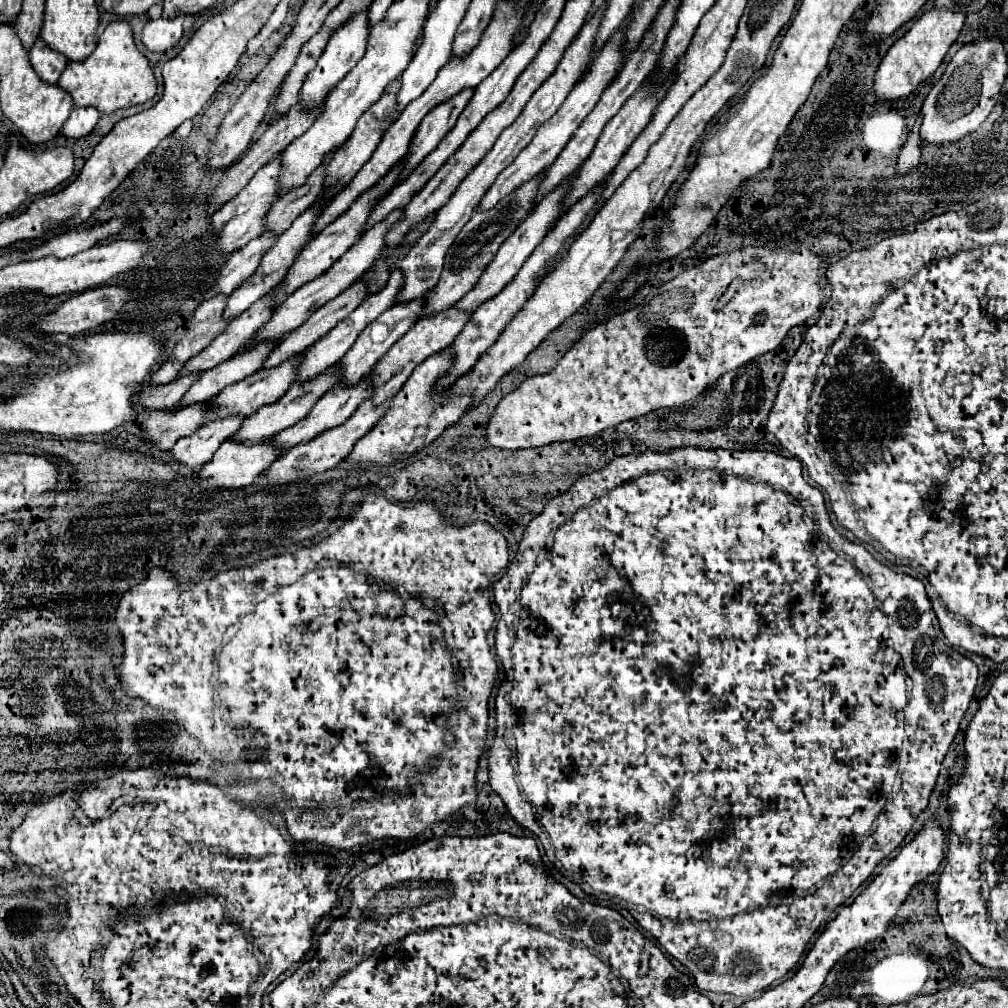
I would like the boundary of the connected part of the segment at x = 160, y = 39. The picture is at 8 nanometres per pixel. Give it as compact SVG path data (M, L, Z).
M175 16L175 18L155 18L147 20L141 40L151 52L165 52L173 48L181 36L183 36L183 18L185 16Z

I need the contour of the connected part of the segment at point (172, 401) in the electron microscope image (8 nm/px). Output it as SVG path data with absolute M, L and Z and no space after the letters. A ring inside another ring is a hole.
M189 372L183 374L179 378L175 378L169 384L159 384L159 386L145 386L143 392L139 394L139 402L151 410L155 408L171 408L175 406L181 396L185 396L185 392L193 386L193 382L197 382L197 378L201 376L201 372Z

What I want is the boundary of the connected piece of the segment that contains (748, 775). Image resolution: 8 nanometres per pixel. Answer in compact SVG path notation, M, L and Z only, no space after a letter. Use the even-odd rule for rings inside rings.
M689 446L671 452L643 452L615 458L607 468L576 480L565 494L551 500L545 510L529 522L507 574L497 580L497 604L501 608L499 628L511 628L513 624L515 644L513 636L497 636L495 632L495 652L499 658L511 654L513 646L513 682L505 678L495 698L497 746L489 750L491 788L503 798L515 822L531 830L543 842L547 854L555 854L553 860L558 871L579 885L590 884L593 889L584 890L590 896L597 897L593 892L603 892L625 901L639 926L653 934L673 958L689 968L699 990L745 998L783 980L801 960L801 954L821 922L831 918L831 914L873 874L875 866L903 842L905 834L911 830L913 818L929 802L941 760L959 730L977 684L977 666L973 660L947 644L937 646L941 628L931 610L923 582L895 574L863 546L839 536L829 517L823 486L819 490L807 484L803 477L807 466L795 456L788 456L793 454L778 455L768 450L703 450ZM509 592L519 592L517 604L509 604ZM921 630L933 638L921 636ZM509 706L517 716L511 728L515 750L505 736L513 720ZM521 790L527 800L521 796Z

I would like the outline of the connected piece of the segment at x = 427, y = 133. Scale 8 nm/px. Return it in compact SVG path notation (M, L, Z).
M475 90L457 92L457 96L453 96L453 100L445 100L445 104L439 104L421 120L417 134L409 148L409 164L405 164L405 172L401 172L401 178L405 178L411 172L411 168L415 168L437 146L437 142L441 142L445 132L449 132L453 128L453 124L457 122L465 104L471 100L473 92Z

